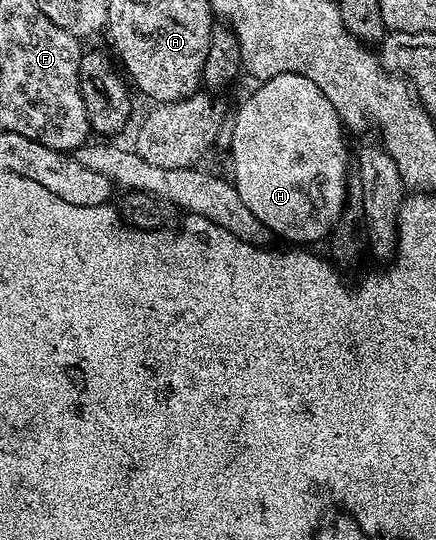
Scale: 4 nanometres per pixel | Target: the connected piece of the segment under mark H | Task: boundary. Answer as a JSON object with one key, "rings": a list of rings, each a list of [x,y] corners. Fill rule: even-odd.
{"rings":[[[281,74],[280,76],[272,76],[265,79],[242,103],[238,106],[238,111],[234,114],[234,127],[230,130],[230,162],[234,165],[234,175],[232,181],[234,187],[240,192],[240,200],[244,200],[244,204],[248,204],[252,216],[256,216],[256,220],[260,220],[267,226],[271,235],[287,238],[290,244],[310,244],[306,242],[318,242],[327,237],[338,222],[338,217],[342,215],[342,205],[346,203],[346,184],[348,181],[348,169],[346,170],[346,138],[344,127],[340,116],[336,112],[336,108],[332,108],[332,100],[328,100],[328,96],[324,96],[324,92],[320,92],[320,88],[316,88],[316,84],[312,84],[312,80],[308,80],[299,74]]]}

